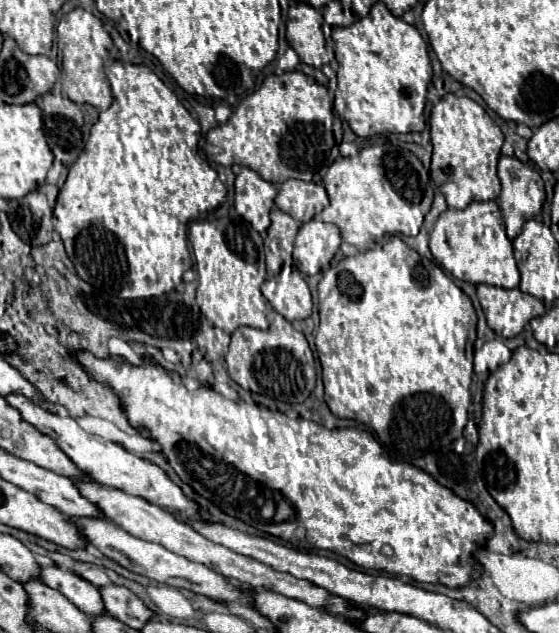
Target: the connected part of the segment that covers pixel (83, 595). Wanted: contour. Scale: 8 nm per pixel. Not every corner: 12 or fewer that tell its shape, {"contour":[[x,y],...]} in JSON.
{"contour":[[57,565],[39,581],[61,591],[89,617],[105,613],[99,589]]}

